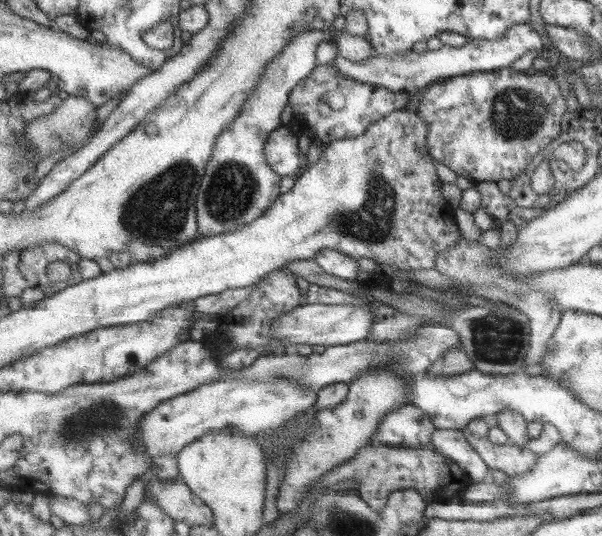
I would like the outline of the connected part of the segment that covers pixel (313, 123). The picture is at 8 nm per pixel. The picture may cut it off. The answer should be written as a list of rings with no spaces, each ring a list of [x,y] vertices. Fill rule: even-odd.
[[[331,63],[331,65],[318,66],[305,80],[299,81],[299,84],[295,85],[287,108],[295,113],[292,125],[299,125],[300,131],[306,129],[315,131],[313,142],[320,140],[325,146],[333,140],[357,137],[359,134],[363,134],[371,123],[385,117],[391,111],[404,109],[410,94],[397,93],[383,86],[374,86],[345,78],[341,74],[337,74],[337,70]],[[331,91],[339,91],[343,95],[345,105],[342,109],[332,109],[331,105],[325,101],[327,93],[331,93]]]

